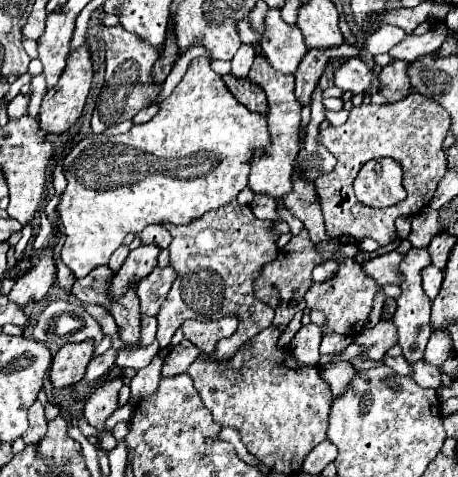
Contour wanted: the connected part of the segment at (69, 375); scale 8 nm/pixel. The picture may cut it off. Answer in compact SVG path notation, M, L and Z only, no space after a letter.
M89 341L80 343L67 343L59 349L51 363L51 381L55 389L71 387L79 383L87 371L87 365L93 357L93 343Z

